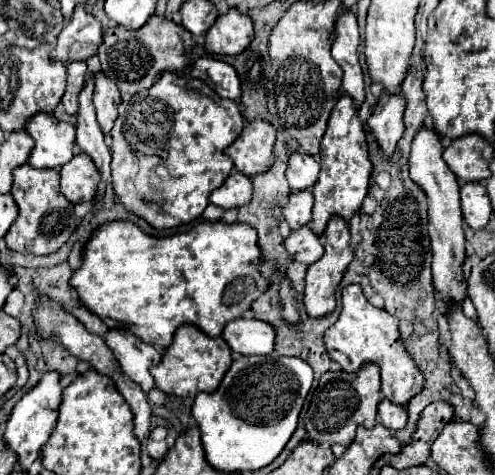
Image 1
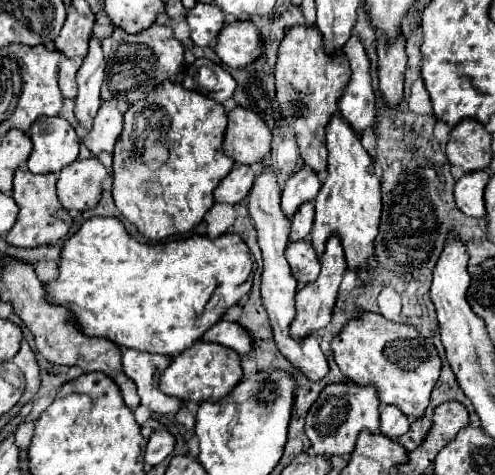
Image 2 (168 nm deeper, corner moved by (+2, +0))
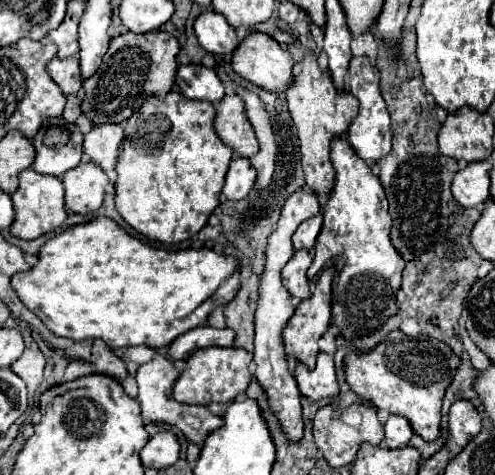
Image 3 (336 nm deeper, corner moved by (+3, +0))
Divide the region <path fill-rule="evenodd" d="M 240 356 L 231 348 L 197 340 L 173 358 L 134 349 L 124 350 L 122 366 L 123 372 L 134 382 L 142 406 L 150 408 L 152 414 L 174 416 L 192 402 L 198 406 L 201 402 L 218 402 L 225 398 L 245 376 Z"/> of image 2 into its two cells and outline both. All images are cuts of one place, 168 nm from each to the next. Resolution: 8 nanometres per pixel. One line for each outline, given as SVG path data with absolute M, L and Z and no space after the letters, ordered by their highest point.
M197 340L190 348L171 359L170 366L159 377L159 388L164 394L186 401L188 405L192 405L192 402L196 406L205 401L218 402L245 376L240 356L231 348Z
M134 349L124 350L122 354L123 372L134 382L140 404L150 408L152 414L178 414L186 401L170 397L159 388L159 377L170 366L171 356L142 352Z

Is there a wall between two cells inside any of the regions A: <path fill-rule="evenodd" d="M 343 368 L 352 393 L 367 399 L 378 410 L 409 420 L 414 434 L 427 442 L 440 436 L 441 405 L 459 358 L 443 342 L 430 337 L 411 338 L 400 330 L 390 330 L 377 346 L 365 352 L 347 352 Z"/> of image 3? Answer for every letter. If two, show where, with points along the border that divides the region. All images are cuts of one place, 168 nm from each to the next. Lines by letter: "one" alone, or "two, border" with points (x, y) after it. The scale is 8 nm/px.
A: one

